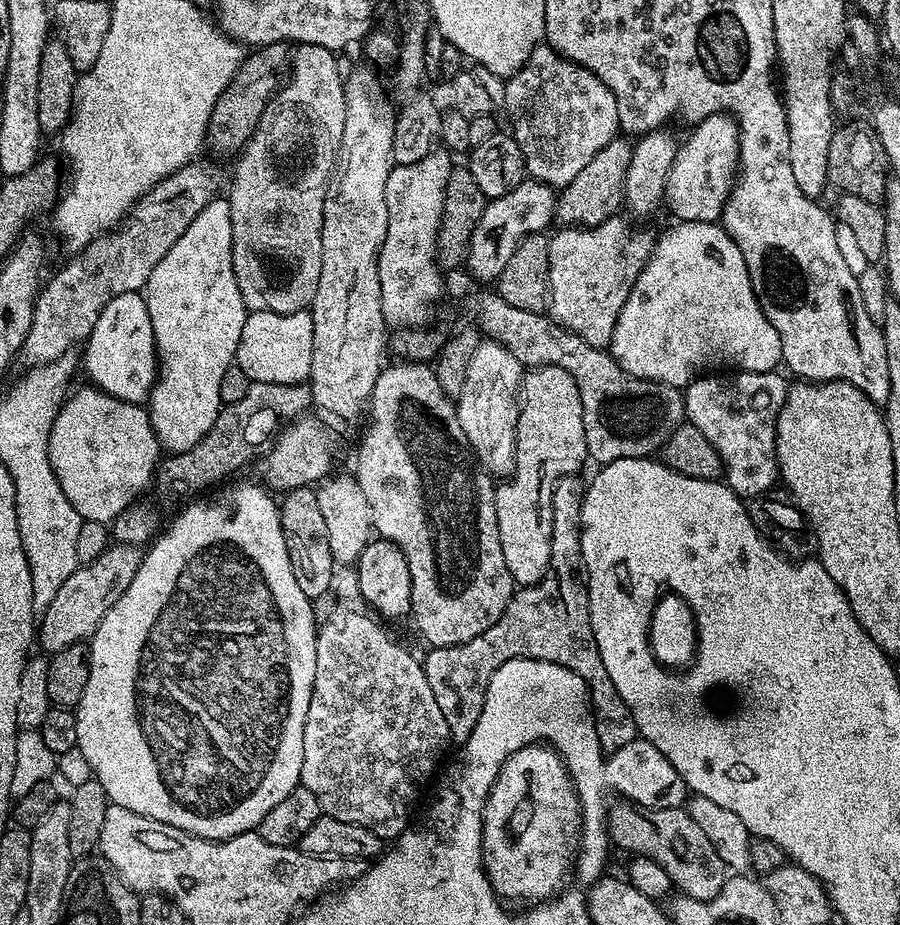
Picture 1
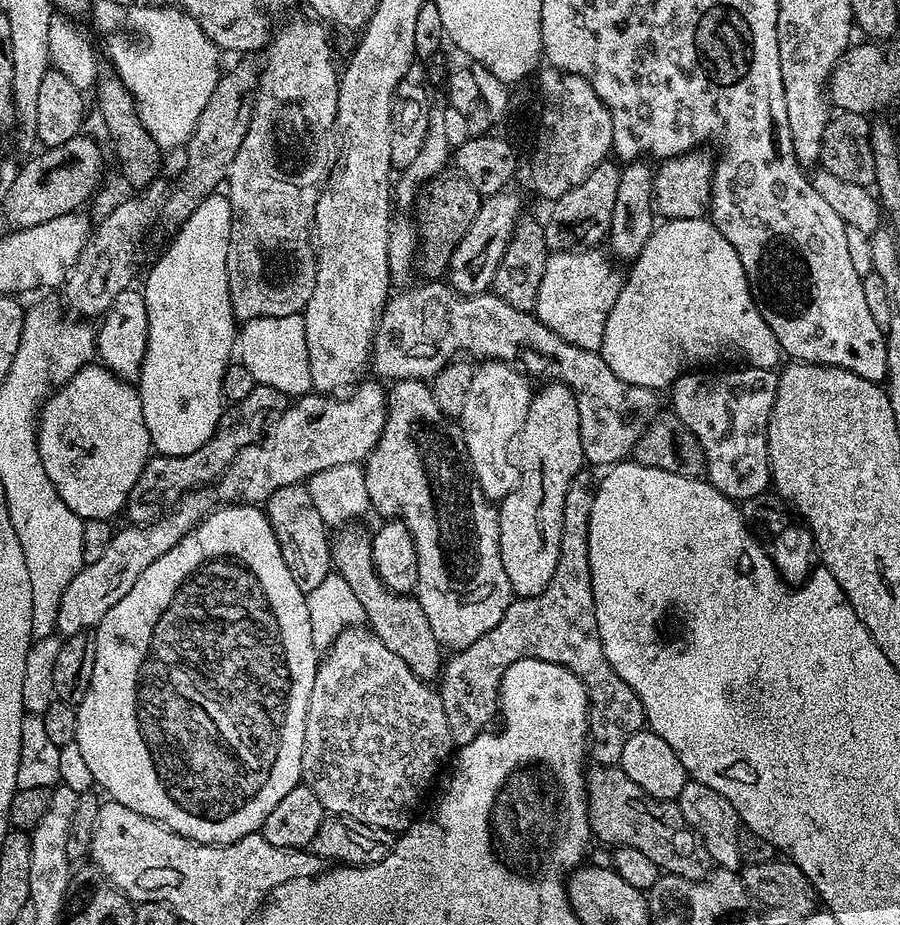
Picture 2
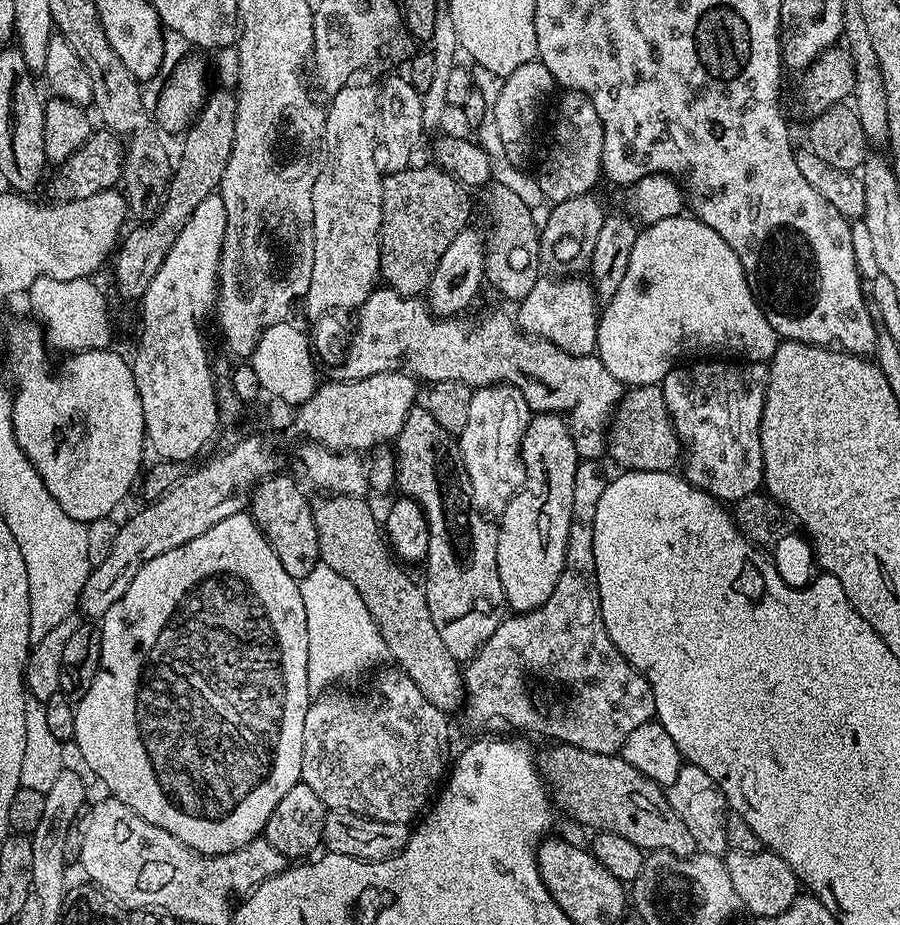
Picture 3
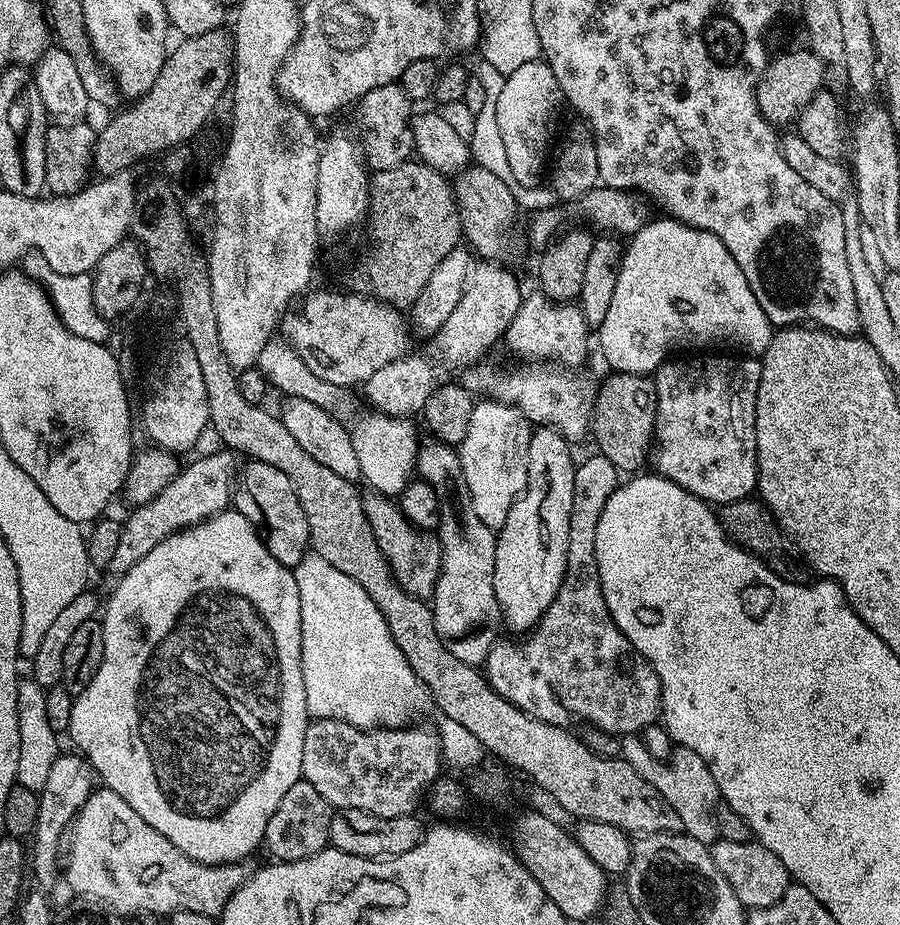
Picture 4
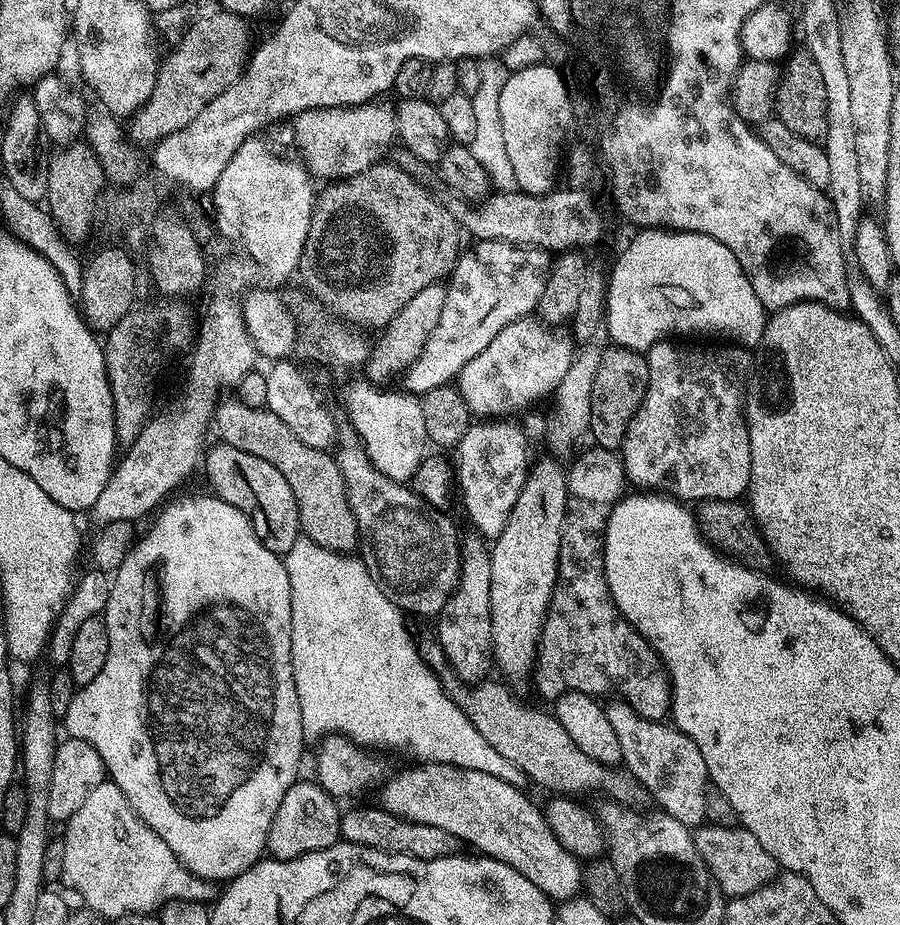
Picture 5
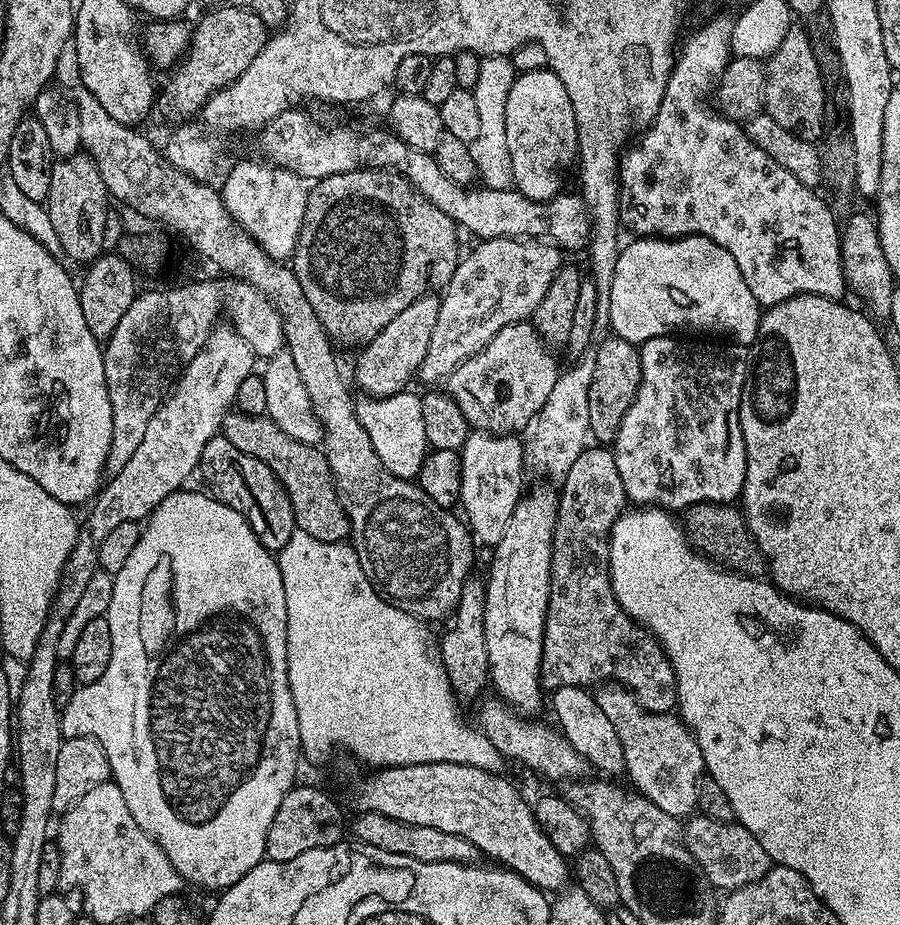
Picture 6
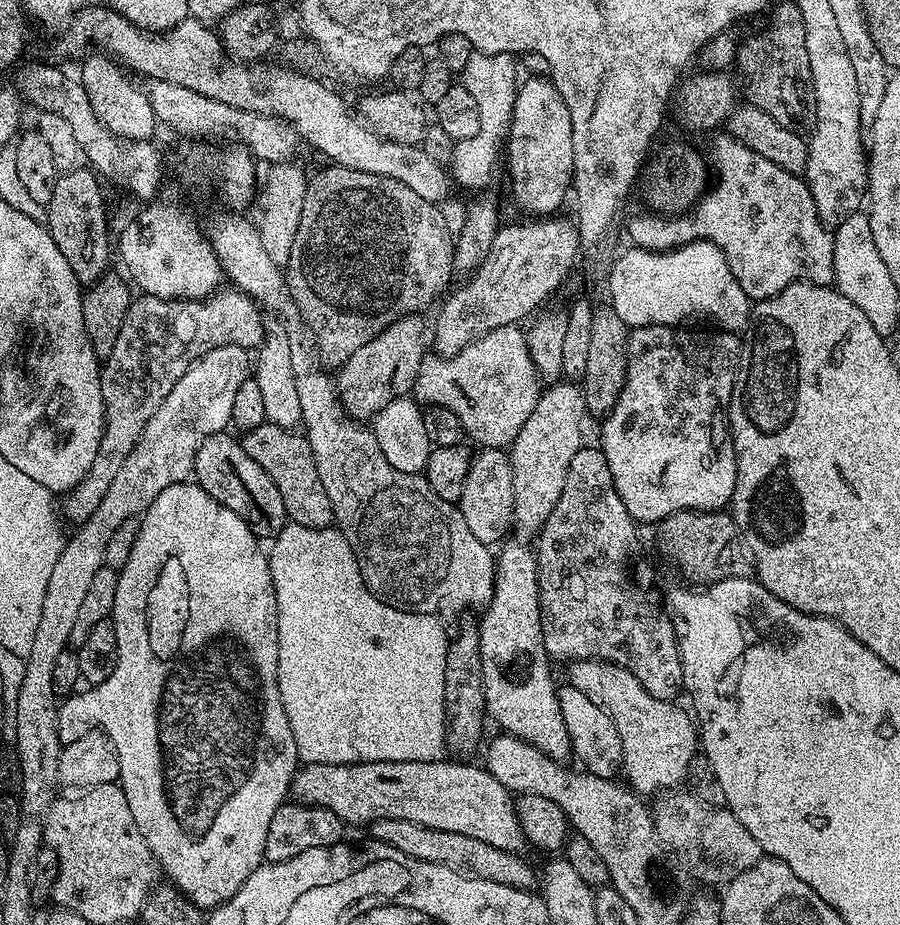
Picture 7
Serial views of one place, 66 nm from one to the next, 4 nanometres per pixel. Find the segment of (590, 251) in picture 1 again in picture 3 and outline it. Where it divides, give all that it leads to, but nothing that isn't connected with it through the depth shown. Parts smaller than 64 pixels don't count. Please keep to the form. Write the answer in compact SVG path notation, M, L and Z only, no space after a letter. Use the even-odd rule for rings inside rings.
M541 275L531 287L530 294L519 301L517 308L520 309L514 312L516 325L528 335L548 340L566 350L566 354L590 356L595 353L601 309L598 307L596 291L587 279Z

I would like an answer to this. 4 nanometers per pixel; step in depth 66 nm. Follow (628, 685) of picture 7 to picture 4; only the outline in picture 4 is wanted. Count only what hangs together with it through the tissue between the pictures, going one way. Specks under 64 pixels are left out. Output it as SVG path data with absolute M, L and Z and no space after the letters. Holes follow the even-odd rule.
M629 734L619 741L619 751L626 763L643 780L650 782L656 793L672 807L674 814L678 814L681 829L687 835L707 845L711 845L717 839L716 806L721 803L722 797L716 789L714 774L710 774L706 762L702 762L702 758L694 754L694 750L676 746L666 762L656 760L639 735Z

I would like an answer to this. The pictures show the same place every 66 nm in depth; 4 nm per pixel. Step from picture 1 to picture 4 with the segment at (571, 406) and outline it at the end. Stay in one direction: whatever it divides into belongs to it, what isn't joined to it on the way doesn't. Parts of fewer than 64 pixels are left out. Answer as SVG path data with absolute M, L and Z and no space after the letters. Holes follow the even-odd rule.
M537 427L530 438L528 481L524 493L514 502L506 522L498 529L494 558L494 594L498 598L500 618L505 629L527 634L546 614L566 570L566 550L570 534L570 510L574 502L574 474L577 461L572 460L569 441L555 428Z

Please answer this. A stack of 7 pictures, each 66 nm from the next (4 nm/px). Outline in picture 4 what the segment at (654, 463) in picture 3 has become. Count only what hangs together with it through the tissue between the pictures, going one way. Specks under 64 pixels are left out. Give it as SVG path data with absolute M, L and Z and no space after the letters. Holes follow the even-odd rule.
M613 371L604 381L599 381L596 389L596 401L592 407L591 439L596 439L599 455L610 458L621 474L636 474L650 456L656 430L656 381L651 375L630 374Z

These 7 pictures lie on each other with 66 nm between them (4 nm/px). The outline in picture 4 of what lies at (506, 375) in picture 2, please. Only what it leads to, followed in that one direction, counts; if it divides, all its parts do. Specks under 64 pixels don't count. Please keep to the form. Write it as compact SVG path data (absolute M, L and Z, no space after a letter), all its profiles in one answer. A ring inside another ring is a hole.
M484 398L472 405L470 427L466 429L466 438L462 438L458 451L474 514L493 530L500 529L506 522L514 502L524 493L533 431L533 425L528 423L522 410L499 398Z

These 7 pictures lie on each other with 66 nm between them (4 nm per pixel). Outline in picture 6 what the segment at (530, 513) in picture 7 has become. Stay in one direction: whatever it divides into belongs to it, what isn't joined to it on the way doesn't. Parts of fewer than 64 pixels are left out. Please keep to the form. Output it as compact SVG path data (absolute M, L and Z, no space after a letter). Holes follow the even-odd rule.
M595 351L581 352L569 368L560 373L546 406L536 415L524 444L524 466L529 473L537 472L540 478L552 482L563 481L565 474L574 466L578 454L582 454L590 440L590 378L594 374Z

